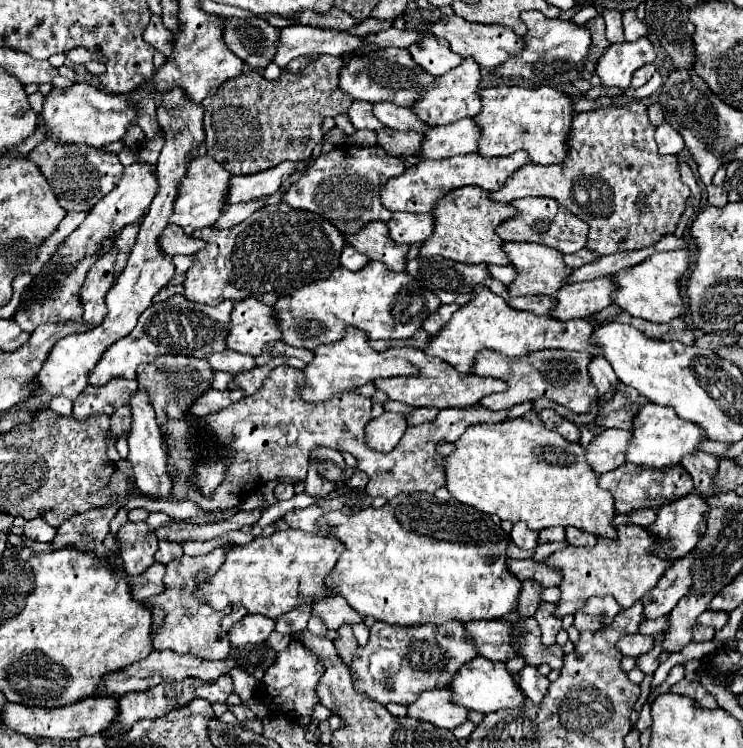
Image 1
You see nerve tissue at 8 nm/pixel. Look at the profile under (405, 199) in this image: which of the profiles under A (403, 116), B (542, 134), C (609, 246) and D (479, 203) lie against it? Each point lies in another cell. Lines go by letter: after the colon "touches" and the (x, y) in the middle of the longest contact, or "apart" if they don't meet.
A: apart
B: touches (507, 154)
C: touches (510, 176)
D: touches (458, 188)

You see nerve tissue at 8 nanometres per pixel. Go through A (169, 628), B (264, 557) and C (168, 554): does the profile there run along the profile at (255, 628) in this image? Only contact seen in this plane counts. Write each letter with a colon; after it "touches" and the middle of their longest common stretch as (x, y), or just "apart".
A: touches (228, 639)
B: touches (262, 614)
C: apart

